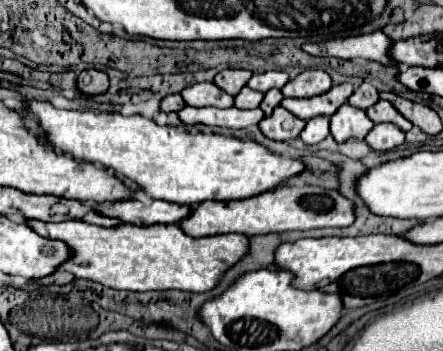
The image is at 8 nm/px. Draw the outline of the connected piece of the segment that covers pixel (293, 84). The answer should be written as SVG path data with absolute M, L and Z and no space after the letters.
M305 70L297 78L289 80L281 92L289 98L313 98L331 88L331 78L323 70Z

